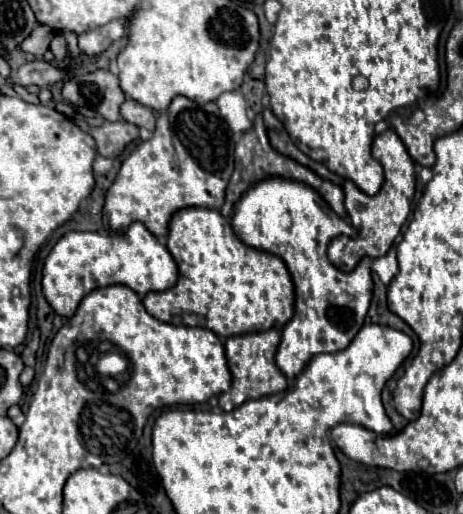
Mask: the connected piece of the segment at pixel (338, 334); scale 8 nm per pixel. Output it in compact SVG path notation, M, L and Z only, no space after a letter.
M277 177L253 185L241 197L235 205L231 225L245 245L281 257L293 277L295 317L285 325L277 349L277 367L285 377L299 377L303 365L311 361L311 353L337 353L339 349L347 349L351 337L363 327L371 303L373 259L363 257L357 271L343 273L327 259L327 247L331 239L339 235L354 234L355 237L354 227L337 217L309 185Z

